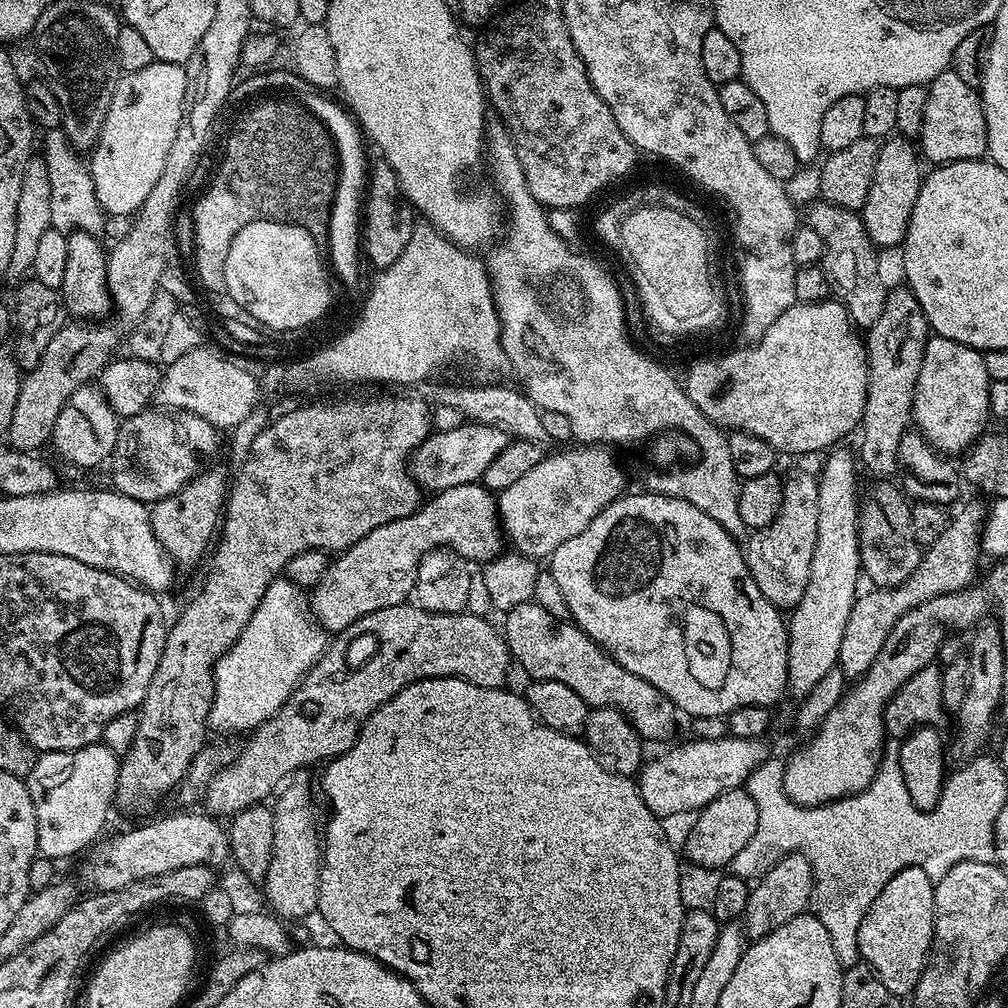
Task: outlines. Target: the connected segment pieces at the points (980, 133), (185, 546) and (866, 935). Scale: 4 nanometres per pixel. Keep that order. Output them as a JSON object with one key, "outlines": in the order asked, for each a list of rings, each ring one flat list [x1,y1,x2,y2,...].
{"outlines":[[[951,70,938,74,931,84,927,85,926,114,922,118,922,130,918,137,918,148,925,161,933,160,933,165,962,162,963,160,981,159,988,151,988,135,986,134,986,114,981,93,971,88,958,74]],[[211,468,202,470,191,482,182,486,182,490,151,505,154,534,177,569,194,567,203,558,208,543,210,548,217,535,230,491,230,476,220,468]],[[903,868,886,886,882,886,882,894,874,898,870,910,866,910,866,918,862,918,862,926,858,926,858,950,863,963,869,964,878,974,882,986,890,990,897,998,911,997,915,993,918,982,922,978,922,970,928,964,928,953,932,950,934,934,934,881,921,868]]]}

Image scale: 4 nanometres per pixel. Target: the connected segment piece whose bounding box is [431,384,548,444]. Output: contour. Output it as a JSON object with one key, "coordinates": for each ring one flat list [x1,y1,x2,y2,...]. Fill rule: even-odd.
{"coordinates":[[444,384,433,390,431,399,437,404,443,404,445,409,457,408,465,421,500,428,508,433,509,437,518,440,544,444,548,435,542,427,541,409,537,408,519,387,511,387,507,388,504,384,466,384,462,388,451,388,450,385]]}

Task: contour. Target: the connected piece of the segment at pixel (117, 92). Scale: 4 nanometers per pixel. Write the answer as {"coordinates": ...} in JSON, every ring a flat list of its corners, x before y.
{"coordinates":[[156,60,137,72,124,72,116,82,106,122,90,153,90,171,98,202,109,217,128,216,139,212,154,182,166,166,166,154,174,146,174,134,184,113,186,74,184,65]]}

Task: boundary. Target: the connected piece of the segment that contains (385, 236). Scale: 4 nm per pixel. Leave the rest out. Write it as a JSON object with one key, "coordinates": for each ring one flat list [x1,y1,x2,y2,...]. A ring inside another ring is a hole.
{"coordinates":[[377,162,373,168,371,165,366,195,362,200,362,252,367,263,369,260,376,270,383,270,398,262,398,256,406,250,406,242,410,242,410,234,414,234,417,223,417,213,404,197,391,166,383,162]]}

